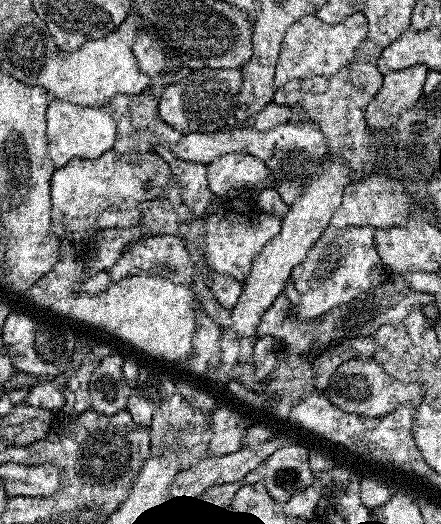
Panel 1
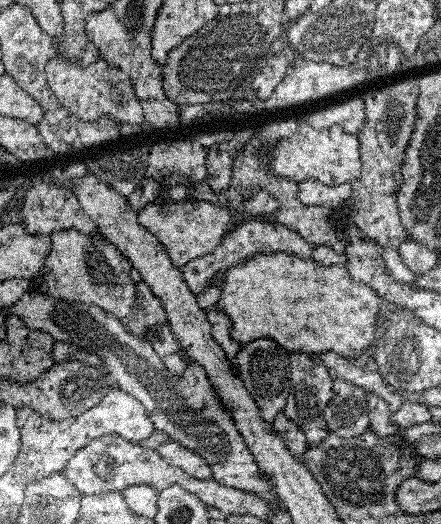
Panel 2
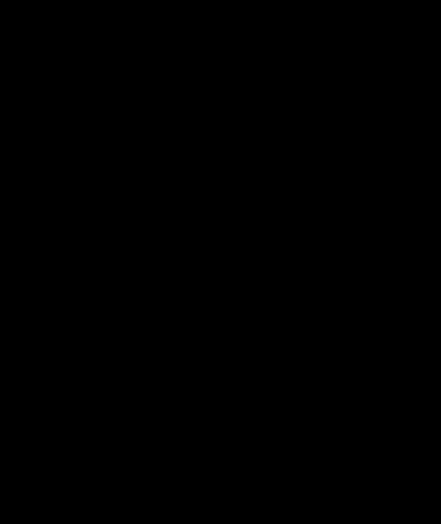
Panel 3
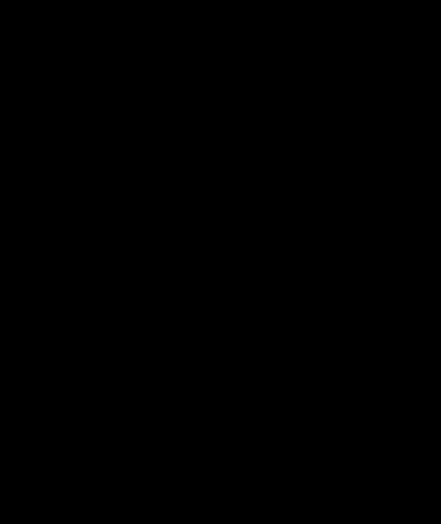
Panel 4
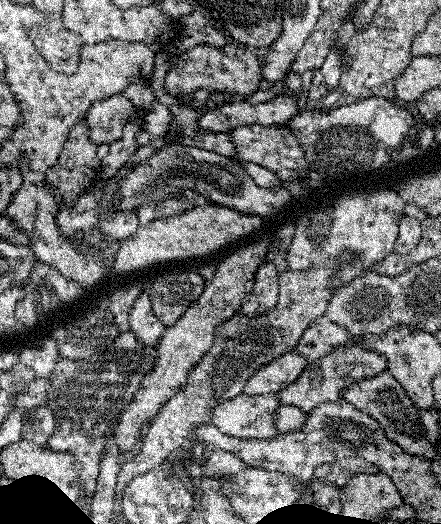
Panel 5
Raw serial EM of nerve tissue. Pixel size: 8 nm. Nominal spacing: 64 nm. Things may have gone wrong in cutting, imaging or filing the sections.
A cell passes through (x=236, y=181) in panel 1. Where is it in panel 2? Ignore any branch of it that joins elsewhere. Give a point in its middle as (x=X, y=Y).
(x=185, y=163)

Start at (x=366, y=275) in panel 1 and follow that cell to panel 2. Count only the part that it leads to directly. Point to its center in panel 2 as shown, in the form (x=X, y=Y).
(x=88, y=270)

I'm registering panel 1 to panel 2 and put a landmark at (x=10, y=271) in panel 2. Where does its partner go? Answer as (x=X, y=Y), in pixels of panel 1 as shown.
(x=416, y=260)

